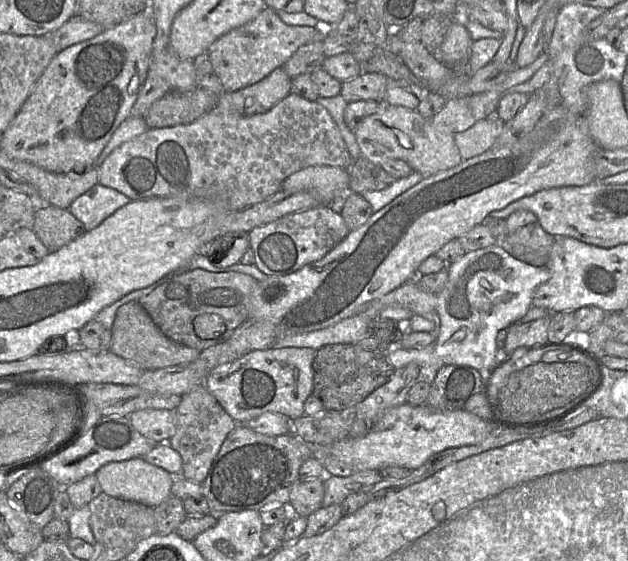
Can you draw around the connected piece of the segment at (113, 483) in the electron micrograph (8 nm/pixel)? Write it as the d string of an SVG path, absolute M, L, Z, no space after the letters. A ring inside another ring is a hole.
M142 457L125 461L109 462L95 473L102 492L118 499L138 502L149 507L156 507L171 496L174 476L161 467L148 463Z

